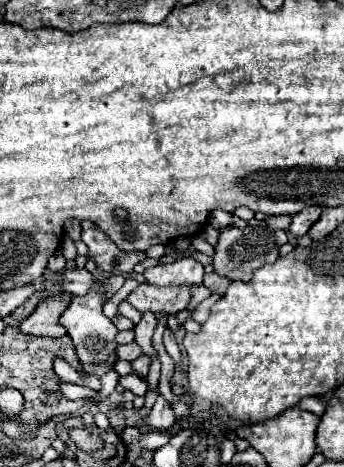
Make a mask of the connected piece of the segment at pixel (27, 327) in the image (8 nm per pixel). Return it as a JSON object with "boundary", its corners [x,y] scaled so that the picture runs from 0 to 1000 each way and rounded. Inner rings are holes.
{"boundary":[[[201,627],[172,632],[172,640],[137,640],[108,653],[108,662],[67,683],[55,704],[84,717],[137,717],[137,722],[177,722],[195,709],[172,700],[172,675],[189,666],[195,649],[206,645]]]}

